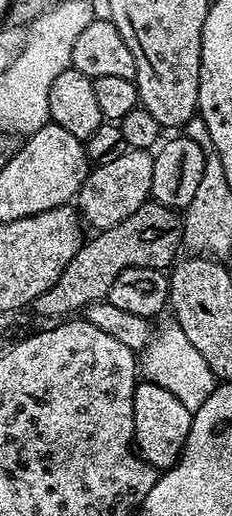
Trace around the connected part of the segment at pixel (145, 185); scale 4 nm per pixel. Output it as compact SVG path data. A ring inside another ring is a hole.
M130 150L123 152L116 160L111 160L102 166L93 166L81 191L75 199L76 209L82 219L100 232L119 224L119 220L127 220L131 212L135 212L144 202L151 198L151 171L155 169L153 154L148 150Z

